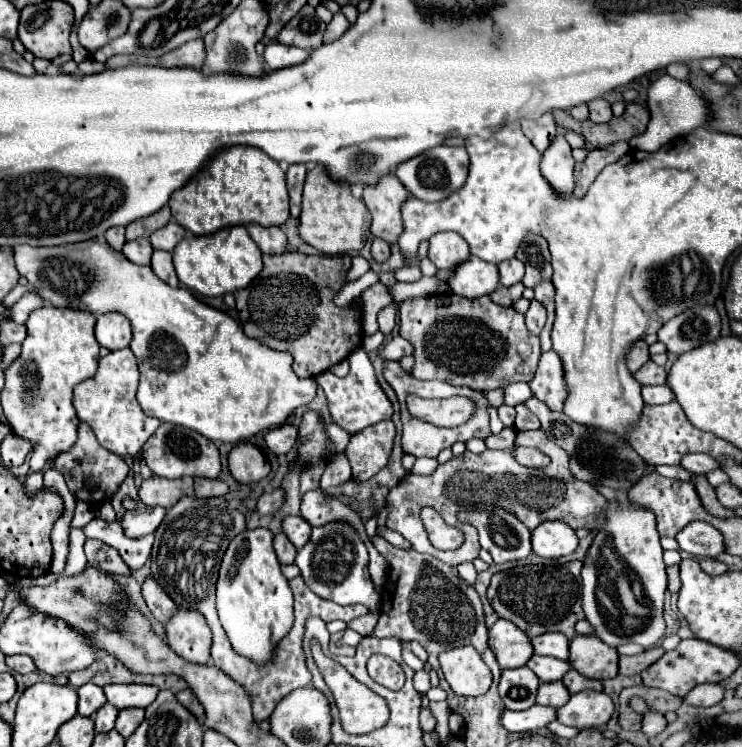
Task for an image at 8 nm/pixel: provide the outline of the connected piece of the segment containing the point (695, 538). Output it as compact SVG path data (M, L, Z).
M691 522L675 536L679 550L685 550L693 556L715 558L724 552L723 536L711 524Z

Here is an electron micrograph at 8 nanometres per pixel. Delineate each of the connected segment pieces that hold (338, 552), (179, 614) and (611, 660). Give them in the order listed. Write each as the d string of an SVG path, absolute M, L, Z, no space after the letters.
M337 520L337 522L323 524L319 528L313 528L309 542L297 552L295 564L299 566L307 586L313 588L317 596L331 600L339 606L363 604L371 612L377 612L377 604L381 598L375 592L373 580L369 578L369 572L367 572L367 564L369 564L367 546L361 540L357 528L353 528L351 524Z
M181 608L165 624L169 648L181 658L195 664L207 664L211 656L211 630L199 612L183 612Z
M575 636L571 640L569 662L579 674L595 680L615 678L619 674L617 650L603 644L597 636Z

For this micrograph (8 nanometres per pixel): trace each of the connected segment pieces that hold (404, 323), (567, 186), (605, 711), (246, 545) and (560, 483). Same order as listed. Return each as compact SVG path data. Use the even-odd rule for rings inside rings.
M435 294L425 298L413 298L399 306L399 332L413 346L415 364L411 376L417 380L441 380L453 386L469 386L475 390L493 390L505 388L513 382L531 382L535 376L535 368L541 356L539 338L533 336L525 328L525 316L515 312L513 308L499 306L483 298L463 298L463 296L447 296Z
M557 136L551 142L551 148L543 152L541 172L561 196L569 196L573 192L573 184L575 184L573 168L575 168L575 160L571 156L571 146L567 144L565 136Z
M587 690L573 694L565 706L557 708L557 720L577 730L599 728L609 722L613 710L613 700L605 692Z
M267 528L245 530L237 534L219 568L217 580L217 614L231 648L263 666L275 658L275 648L293 624L293 594L287 578L281 574L281 564L273 550L273 534Z
M529 430L529 432L517 432L515 448L529 446L537 448L543 454L551 458L551 464L547 468L525 468L519 462L515 462L513 450L485 450L483 454L465 452L463 456L455 456L445 464L439 464L437 470L429 476L413 474L409 472L389 494L387 494L387 522L385 526L393 532L399 532L403 538L407 538L413 544L413 550L431 554L445 564L457 566L461 562L473 562L479 556L479 538L477 530L471 524L463 524L457 520L457 512L465 510L479 510L485 506L501 506L505 510L511 510L517 514L517 518L529 528L535 530L539 524L547 520L561 520L569 524L573 530L587 528L597 530L605 522L605 506L607 500L587 482L575 480L569 470L569 458L563 448L559 448L553 440L547 438L543 430ZM421 508L435 508L447 524L459 526L459 530L465 534L465 542L459 550L443 552L431 546L427 538L427 530L421 522Z

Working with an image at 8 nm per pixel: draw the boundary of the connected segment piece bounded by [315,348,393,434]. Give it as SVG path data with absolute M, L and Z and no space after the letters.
M357 348L355 354L349 356L349 364L351 364L351 370L345 378L337 378L331 372L321 372L319 376L315 376L315 382L325 390L331 420L337 426L341 426L347 434L357 434L359 430L363 430L367 426L373 426L377 422L383 422L383 420L391 418L393 406L387 400L385 392L379 388L373 366L371 366L371 362L369 362L363 348Z

